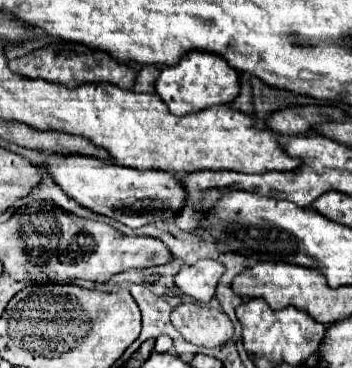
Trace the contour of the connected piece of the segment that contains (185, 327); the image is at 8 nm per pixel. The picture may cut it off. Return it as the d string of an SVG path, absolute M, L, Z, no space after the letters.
M180 304L172 308L170 320L184 340L206 348L222 346L234 334L234 326L222 310L202 304Z

